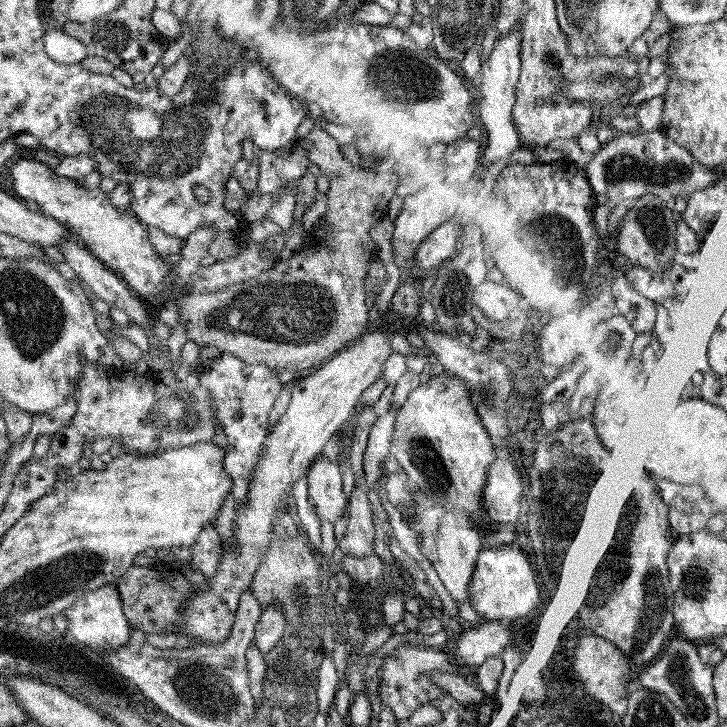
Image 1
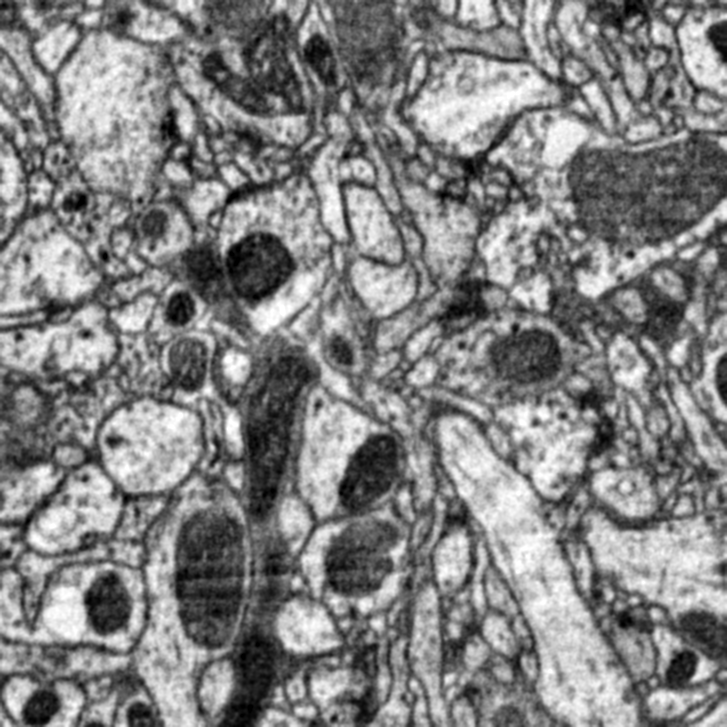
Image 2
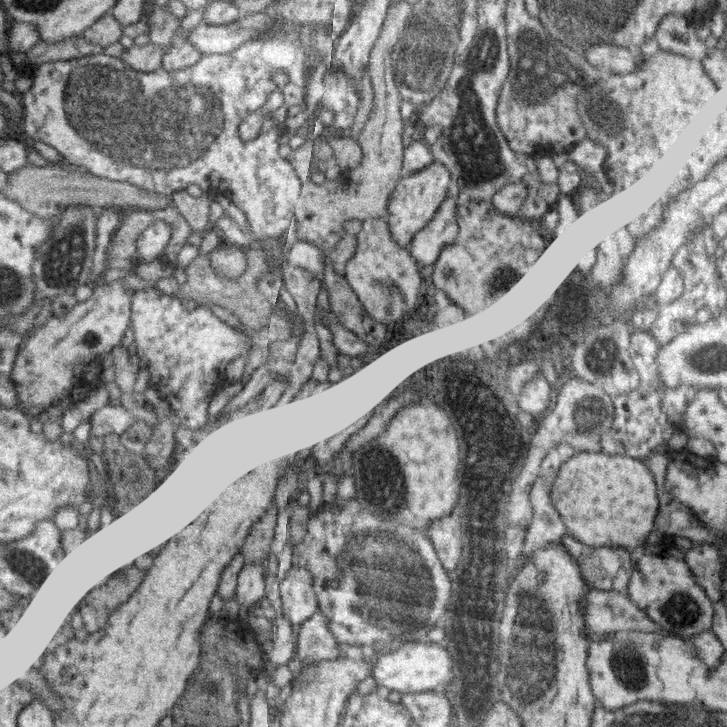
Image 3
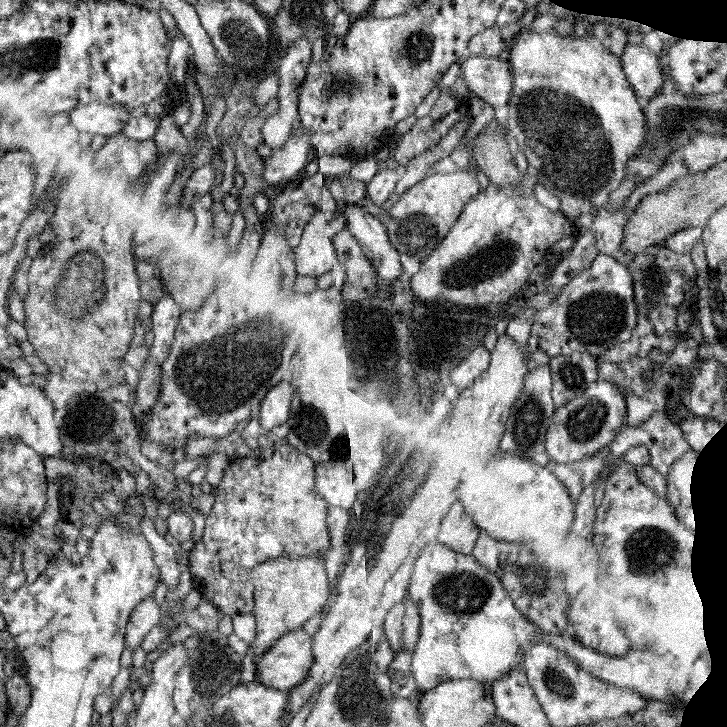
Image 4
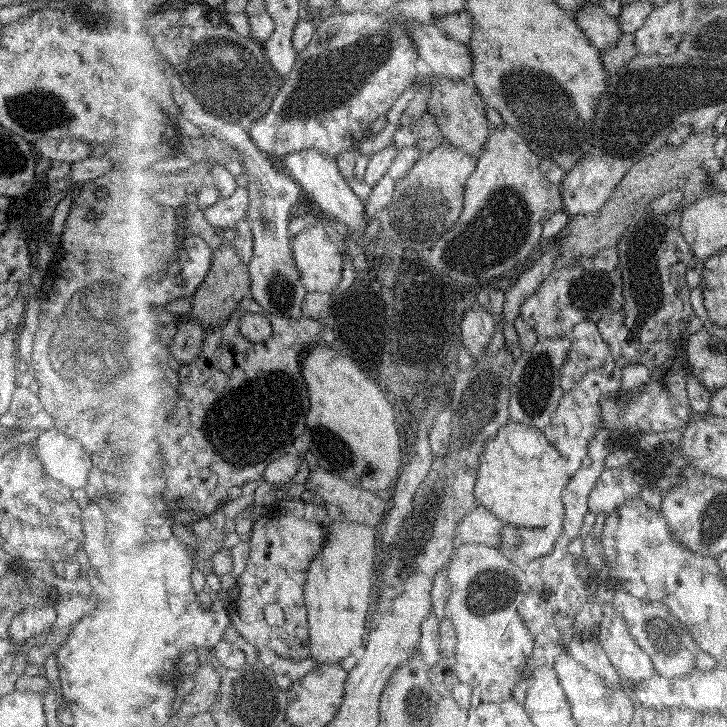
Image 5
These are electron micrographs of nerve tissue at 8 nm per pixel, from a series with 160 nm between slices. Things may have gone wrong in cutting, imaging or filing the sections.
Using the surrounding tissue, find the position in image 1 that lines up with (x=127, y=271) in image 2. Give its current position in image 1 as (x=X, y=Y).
(x=678, y=253)

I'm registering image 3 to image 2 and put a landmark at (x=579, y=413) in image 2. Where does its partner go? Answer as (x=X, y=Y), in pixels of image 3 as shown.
(x=171, y=342)

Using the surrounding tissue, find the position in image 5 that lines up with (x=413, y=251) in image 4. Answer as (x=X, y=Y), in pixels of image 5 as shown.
(x=407, y=243)

